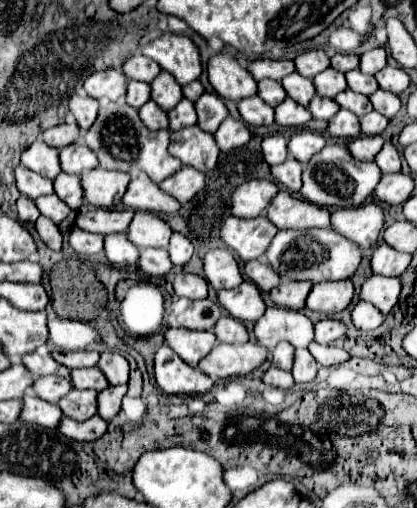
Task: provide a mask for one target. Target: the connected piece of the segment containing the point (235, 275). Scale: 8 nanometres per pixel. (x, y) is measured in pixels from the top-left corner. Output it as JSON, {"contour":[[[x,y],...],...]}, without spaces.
{"contour":[[[230,248],[210,250],[204,256],[204,276],[214,290],[236,288],[242,282],[238,262],[234,260],[234,252]]]}

